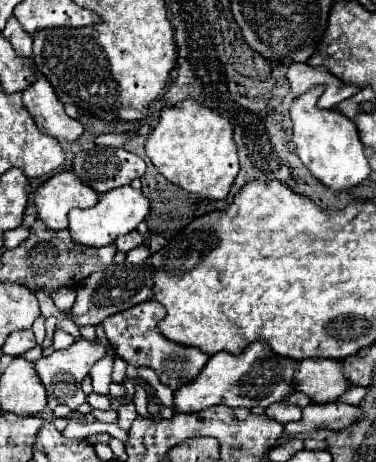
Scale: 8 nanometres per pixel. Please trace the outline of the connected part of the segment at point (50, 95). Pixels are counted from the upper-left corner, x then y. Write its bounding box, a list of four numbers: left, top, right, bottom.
[23,76,83,142]

